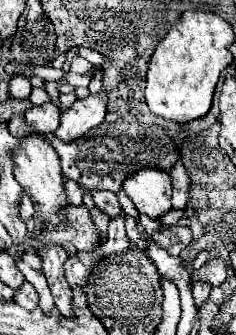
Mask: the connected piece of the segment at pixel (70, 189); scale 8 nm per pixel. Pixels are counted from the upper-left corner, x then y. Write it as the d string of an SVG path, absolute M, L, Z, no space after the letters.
M66 180L66 202L68 202L68 206L80 206L82 196L84 196L84 192L82 192L80 184L76 184L72 180Z

